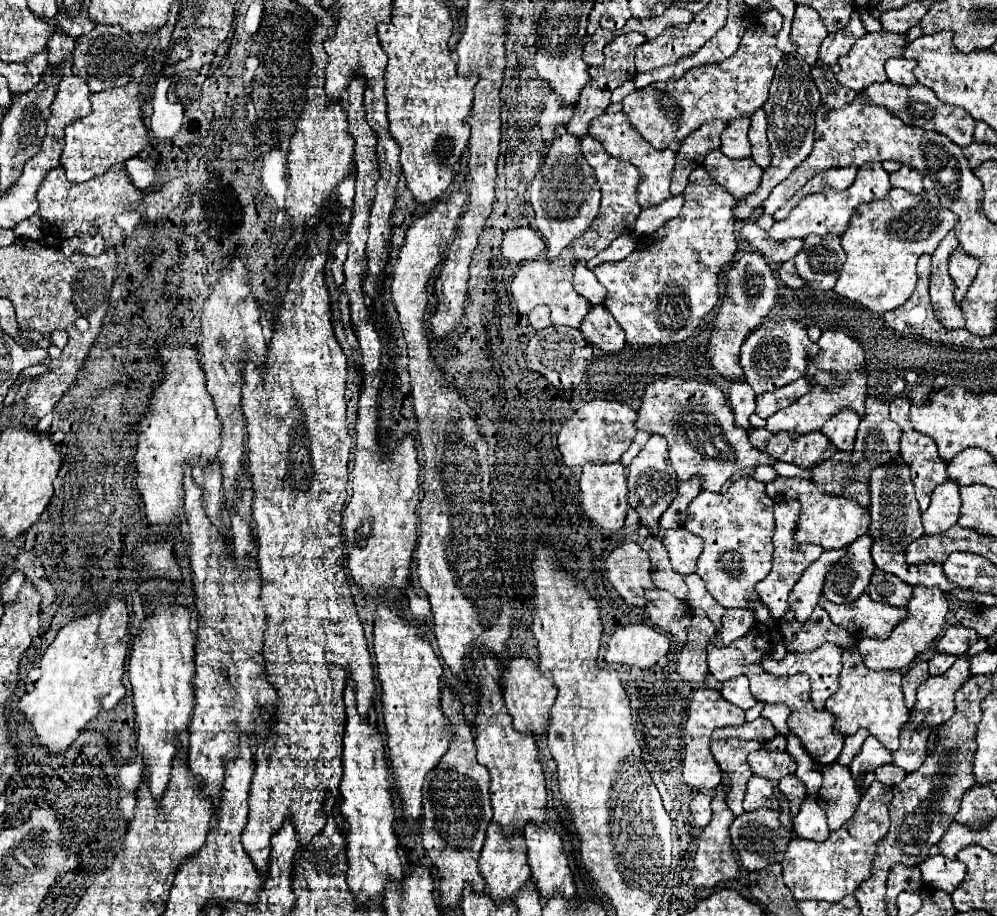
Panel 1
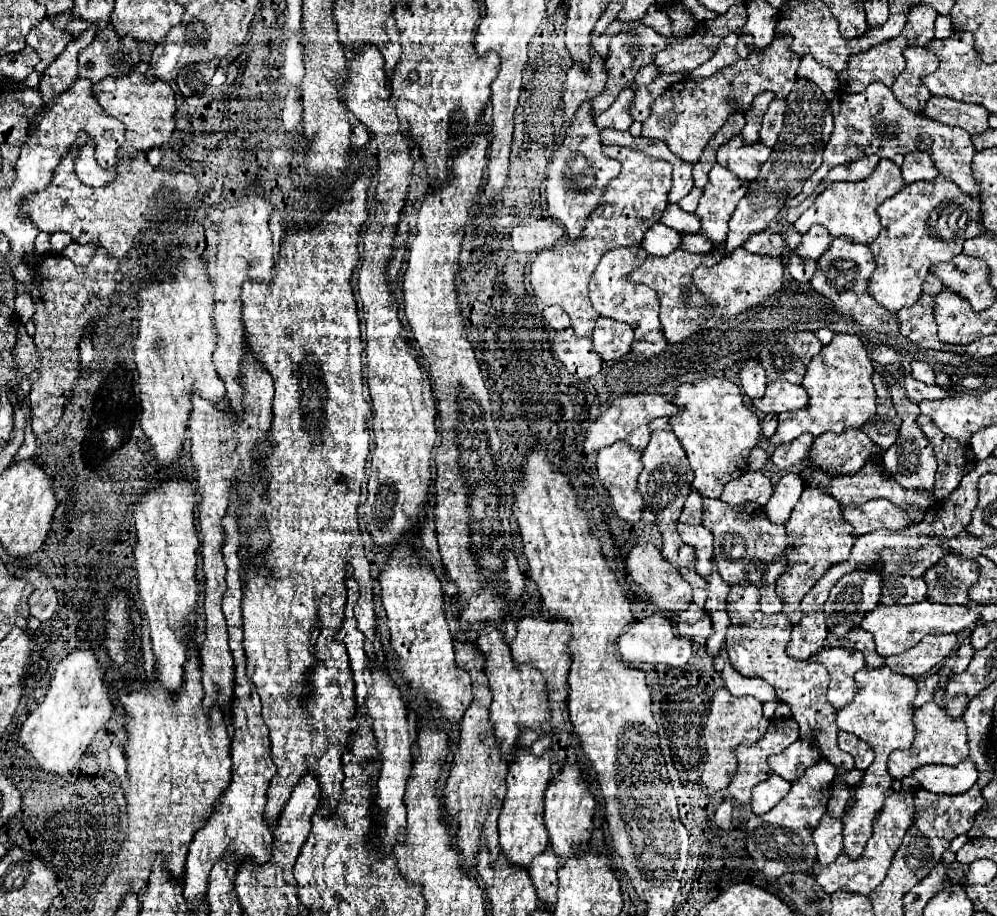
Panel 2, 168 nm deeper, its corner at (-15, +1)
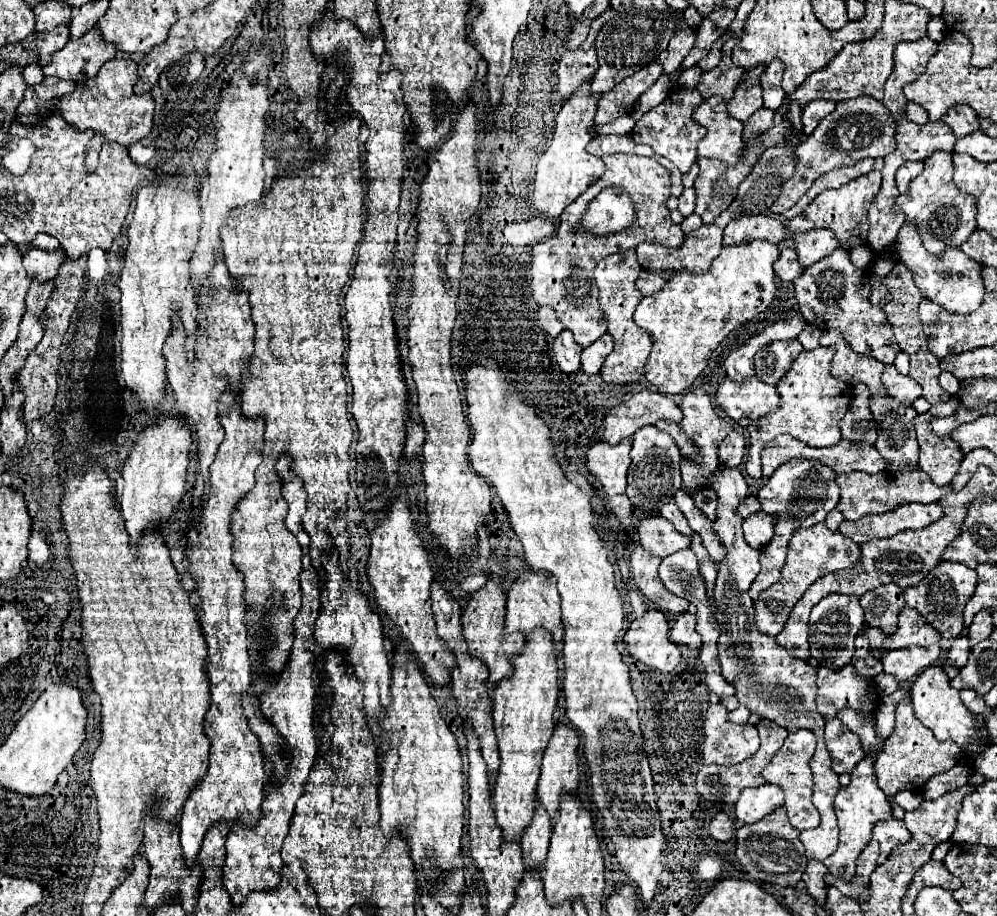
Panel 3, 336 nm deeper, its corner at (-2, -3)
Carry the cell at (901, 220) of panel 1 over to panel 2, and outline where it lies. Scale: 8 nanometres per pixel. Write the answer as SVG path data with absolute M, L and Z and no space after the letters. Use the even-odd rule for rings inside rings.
M941 175L935 181L905 185L895 197L881 203L877 213L881 219L881 233L867 245L877 267L869 279L867 293L891 313L915 305L921 297L929 267L939 261L951 261L961 253L967 239L979 235L979 201L973 199L971 203L953 181Z

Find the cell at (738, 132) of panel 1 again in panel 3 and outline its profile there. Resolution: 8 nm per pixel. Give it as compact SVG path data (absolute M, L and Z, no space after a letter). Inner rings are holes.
M756 65L748 69L742 79L738 81L738 87L734 91L734 97L728 101L728 113L738 119L746 121L756 109L762 107L762 87L760 87L760 75L766 69L766 65Z

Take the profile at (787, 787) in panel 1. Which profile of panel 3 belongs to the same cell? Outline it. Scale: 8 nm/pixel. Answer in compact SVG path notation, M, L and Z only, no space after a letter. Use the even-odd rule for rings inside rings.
M780 807L766 815L762 821L752 825L742 825L736 831L736 857L754 881L776 883L782 887L796 887L806 871L804 845L798 839L800 831L794 829L786 817L786 809Z

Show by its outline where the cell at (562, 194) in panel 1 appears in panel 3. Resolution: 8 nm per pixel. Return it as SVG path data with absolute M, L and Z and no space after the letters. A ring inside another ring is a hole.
M590 83L582 85L582 89L576 89L562 105L560 113L554 121L554 137L550 141L550 147L546 149L544 157L540 157L538 173L536 173L536 185L534 185L534 207L548 219L558 219L566 205L570 205L578 195L582 195L590 181L594 177L600 177L604 173L604 161L600 157L588 155L586 145L590 143L592 135L590 129L594 125L596 105L600 95L590 91Z

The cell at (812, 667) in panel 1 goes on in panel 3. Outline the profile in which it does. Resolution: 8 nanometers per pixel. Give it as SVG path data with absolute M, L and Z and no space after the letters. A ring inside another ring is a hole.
M846 665L840 671L818 667L816 705L826 719L836 717L844 707L858 709L858 713L870 713L870 709L876 709L878 705L876 692L876 684L874 689L874 682L858 675L852 665Z

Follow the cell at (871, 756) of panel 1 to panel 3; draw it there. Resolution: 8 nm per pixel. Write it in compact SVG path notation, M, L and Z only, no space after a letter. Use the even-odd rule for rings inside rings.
M904 697L896 705L894 733L886 739L884 747L880 749L874 763L874 771L878 777L878 785L886 795L896 795L898 791L904 789L914 789L914 793L918 793L918 789L922 789L922 785L930 777L950 771L960 759L962 759L960 747L954 741L938 741L934 733L916 719L910 697Z

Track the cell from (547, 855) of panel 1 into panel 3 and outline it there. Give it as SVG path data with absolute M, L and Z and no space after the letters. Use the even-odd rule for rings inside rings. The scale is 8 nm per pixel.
M564 723L554 725L552 739L548 741L548 747L544 751L542 773L540 773L540 781L538 781L538 801L540 801L540 805L544 805L544 809L552 817L552 823L558 819L560 795L574 793L578 787L578 745L580 745L580 739L574 729L570 729Z

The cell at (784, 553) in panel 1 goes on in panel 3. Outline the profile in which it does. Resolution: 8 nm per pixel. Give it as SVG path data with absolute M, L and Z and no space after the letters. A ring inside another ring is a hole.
M818 523L808 529L796 529L794 537L790 541L790 547L788 547L788 557L786 557L786 565L782 569L780 581L774 583L772 587L768 587L766 591L762 591L754 603L754 619L756 619L758 631L766 633L766 635L778 635L782 631L784 623L788 621L788 615L790 615L792 607L796 605L796 601L802 599L806 589L816 579L824 577L826 573L852 569L852 565L858 565L860 557L862 555L860 555L858 543L854 543L852 539L848 539L840 533L832 533L830 529L826 529L824 523Z

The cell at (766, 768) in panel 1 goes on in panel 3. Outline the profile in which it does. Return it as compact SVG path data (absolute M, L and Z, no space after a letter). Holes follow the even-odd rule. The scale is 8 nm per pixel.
M798 731L798 733L790 733L784 741L784 745L780 747L780 751L774 755L774 759L766 765L762 777L768 783L774 783L778 787L782 787L782 791L786 793L786 813L788 819L792 823L792 827L796 827L798 831L804 829L814 829L820 825L820 813L818 809L812 805L812 771L810 771L810 757L814 755L816 749L816 735L810 731Z

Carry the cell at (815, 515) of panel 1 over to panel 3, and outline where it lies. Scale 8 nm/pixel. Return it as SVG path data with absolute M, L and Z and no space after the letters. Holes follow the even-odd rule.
M908 503L884 515L866 515L858 521L844 521L840 525L840 533L864 545L872 539L888 539L902 531L924 529L940 517L944 517L940 503Z

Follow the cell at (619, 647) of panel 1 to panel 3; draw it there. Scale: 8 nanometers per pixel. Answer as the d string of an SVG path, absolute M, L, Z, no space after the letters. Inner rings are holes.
M656 609L632 621L624 645L634 659L662 673L670 673L680 663L680 649L668 637L668 621Z

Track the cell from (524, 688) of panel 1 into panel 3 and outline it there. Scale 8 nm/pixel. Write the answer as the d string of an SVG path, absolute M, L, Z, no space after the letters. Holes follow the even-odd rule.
M526 571L526 579L516 579L508 591L506 603L506 633L522 631L532 633L536 627L544 627L548 633L554 633L560 625L560 597L554 585L554 577L548 573Z

